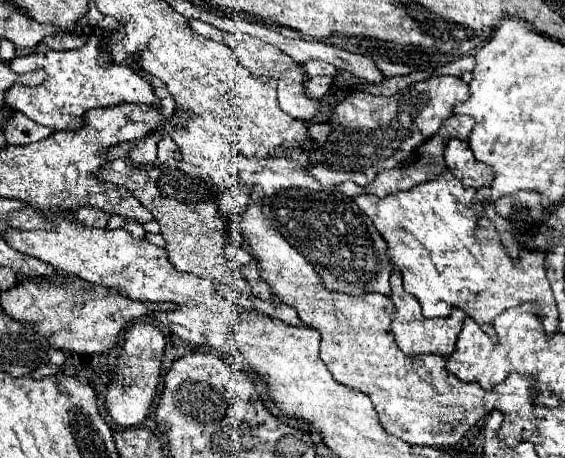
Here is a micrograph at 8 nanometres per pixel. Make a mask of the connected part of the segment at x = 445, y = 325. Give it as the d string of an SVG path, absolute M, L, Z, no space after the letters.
M393 270L391 274L391 300L395 304L395 312L393 312L393 334L397 338L399 348L409 354L409 356L417 356L417 354L439 354L439 356L451 356L455 352L455 342L457 336L461 332L463 320L465 320L465 312L461 308L455 308L451 316L447 318L433 318L433 320L425 320L419 312L419 304L413 298L413 295L408 294L403 290L403 280L399 276L399 270Z

